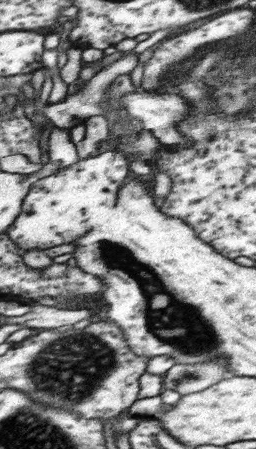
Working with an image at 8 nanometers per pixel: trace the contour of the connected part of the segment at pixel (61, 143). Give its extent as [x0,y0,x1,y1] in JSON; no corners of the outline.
[42,128,82,175]

